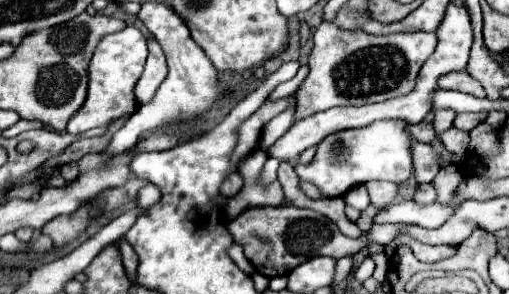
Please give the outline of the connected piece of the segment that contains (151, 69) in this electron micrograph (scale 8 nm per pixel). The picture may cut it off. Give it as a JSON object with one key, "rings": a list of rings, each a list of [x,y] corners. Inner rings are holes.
{"rings":[[[149,40],[149,58],[145,64],[145,70],[139,78],[139,82],[135,84],[135,98],[139,104],[151,102],[153,94],[157,92],[157,88],[161,86],[161,82],[167,78],[167,62],[165,62],[165,54],[161,50],[161,46],[157,44],[157,40]]]}

